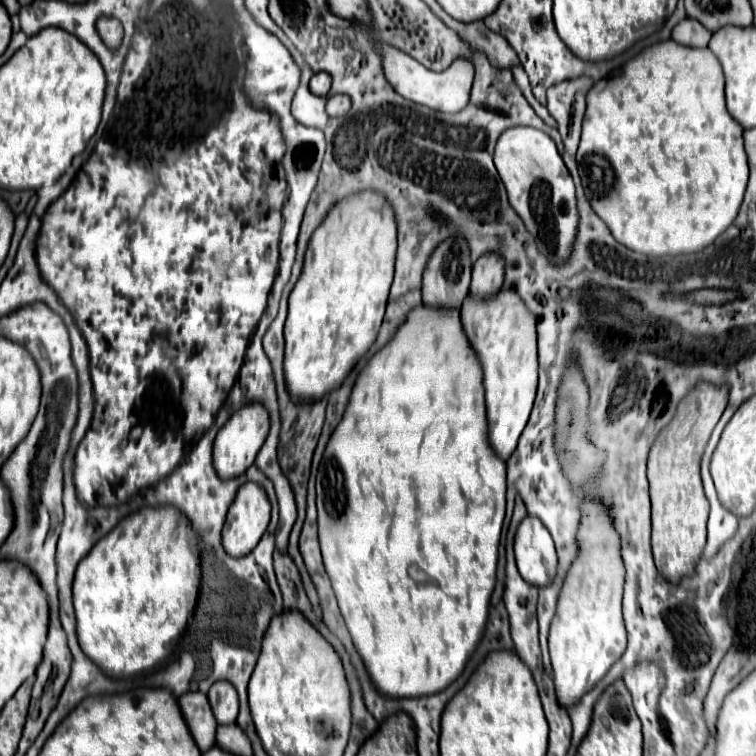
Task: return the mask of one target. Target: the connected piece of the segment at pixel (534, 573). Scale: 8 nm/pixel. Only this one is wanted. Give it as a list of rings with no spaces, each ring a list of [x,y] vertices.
[[[526,515],[514,537],[514,553],[520,575],[538,587],[550,583],[556,575],[556,549],[544,523]]]

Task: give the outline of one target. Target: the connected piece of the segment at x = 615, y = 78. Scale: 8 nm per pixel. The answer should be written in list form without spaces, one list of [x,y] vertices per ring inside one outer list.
[[[672,39],[650,45],[650,47],[642,49],[640,55],[626,61],[618,73],[608,75],[602,81],[596,81],[594,87],[590,89],[590,95],[586,97],[582,139],[580,139],[580,147],[576,153],[578,171],[582,177],[586,197],[590,201],[592,209],[600,215],[600,219],[606,221],[614,239],[618,239],[618,243],[626,245],[628,249],[644,253],[644,255],[652,255],[652,257],[696,253],[700,249],[708,247],[718,235],[722,235],[738,215],[738,209],[740,209],[740,203],[742,203],[742,197],[746,191],[746,183],[748,183],[748,163],[746,163],[746,153],[744,153],[744,143],[742,143],[742,131],[744,131],[742,125],[728,115],[726,101],[724,101],[722,67],[720,67],[716,55],[708,47],[704,47],[704,49],[682,47],[680,43],[674,43]]]

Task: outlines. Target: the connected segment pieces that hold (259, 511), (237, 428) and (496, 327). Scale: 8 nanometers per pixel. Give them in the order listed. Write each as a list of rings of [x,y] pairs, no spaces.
[[[244,483],[226,515],[222,531],[224,549],[234,557],[248,555],[258,545],[268,523],[270,501],[266,499],[266,491],[256,483]]]
[[[246,403],[226,421],[226,425],[218,431],[214,441],[214,467],[222,479],[232,479],[242,475],[256,459],[266,435],[270,431],[270,415],[262,407],[262,403]]]
[[[500,289],[496,295],[480,299],[468,295],[462,303],[462,325],[484,367],[484,389],[490,425],[490,443],[500,459],[508,459],[516,449],[518,437],[528,423],[536,385],[538,385],[538,351],[536,351],[534,313],[528,311],[520,295]]]

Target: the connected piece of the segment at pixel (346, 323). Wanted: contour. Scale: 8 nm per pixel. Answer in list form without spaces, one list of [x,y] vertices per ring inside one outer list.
[[[358,191],[334,203],[322,227],[310,237],[302,275],[290,293],[284,327],[284,373],[294,399],[316,401],[340,387],[356,361],[374,343],[392,285],[396,237],[394,207],[376,191]]]

